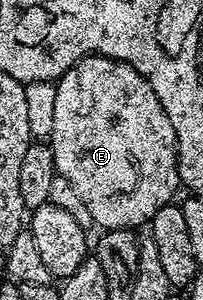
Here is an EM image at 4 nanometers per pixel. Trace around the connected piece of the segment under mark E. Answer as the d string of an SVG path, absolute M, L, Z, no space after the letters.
M85 56L56 81L56 96L54 109L54 125L52 134L49 137L49 145L52 153L55 154L55 164L58 175L67 179L78 193L78 197L86 203L87 210L91 213L91 218L96 227L103 230L136 229L137 226L146 225L152 218L156 210L161 209L165 204L172 203L177 188L181 183L178 178L178 158L177 139L175 138L174 127L171 120L167 118L166 111L163 110L162 103L156 97L154 90L146 79L142 78L132 66L127 63L120 63L115 59L106 56Z

